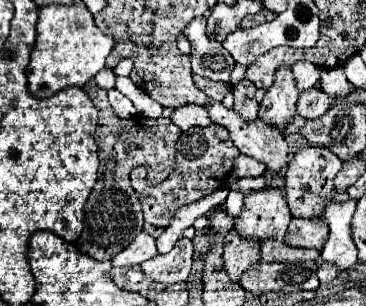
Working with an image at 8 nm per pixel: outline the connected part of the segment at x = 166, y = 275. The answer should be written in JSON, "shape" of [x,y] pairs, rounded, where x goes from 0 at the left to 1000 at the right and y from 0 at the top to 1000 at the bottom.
{"shape":[[[489,781],[478,807],[451,833],[423,833],[418,846],[385,859],[391,892],[429,925],[500,925],[522,892],[527,794],[522,781]]]}

